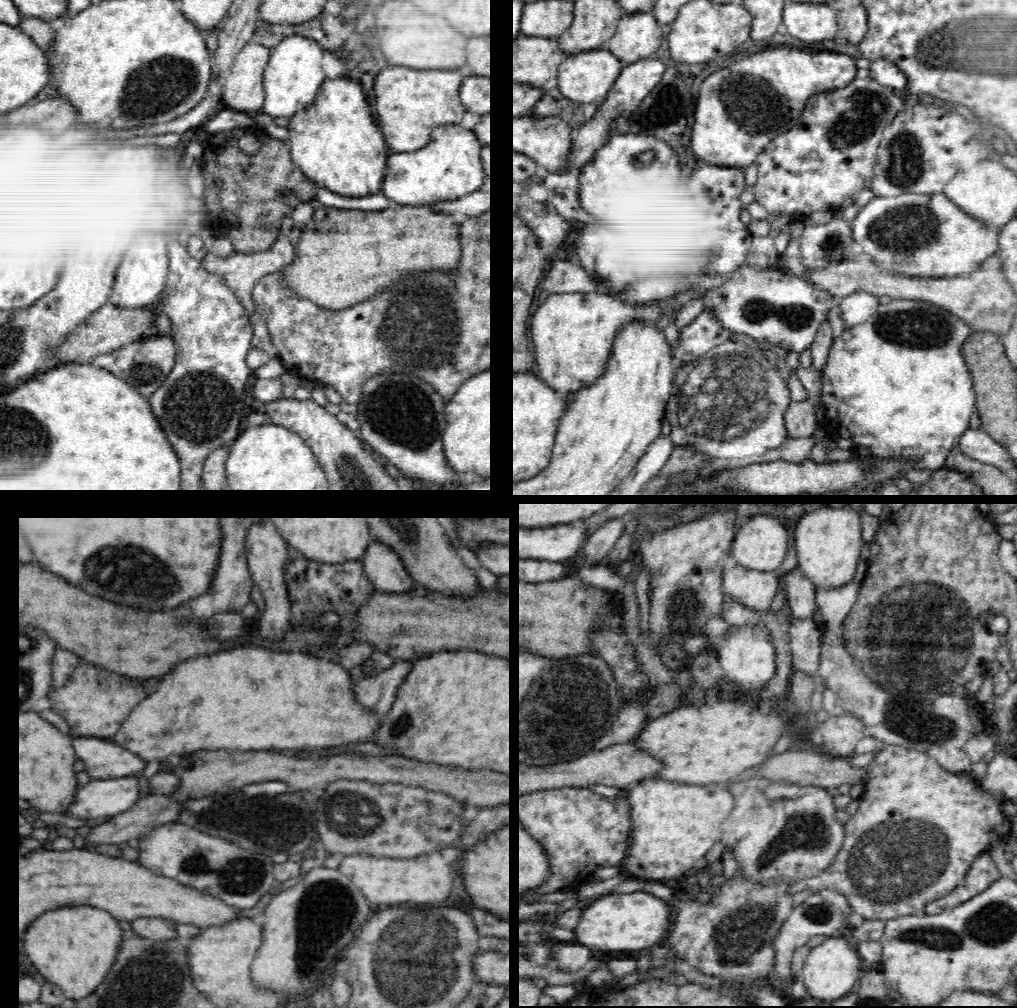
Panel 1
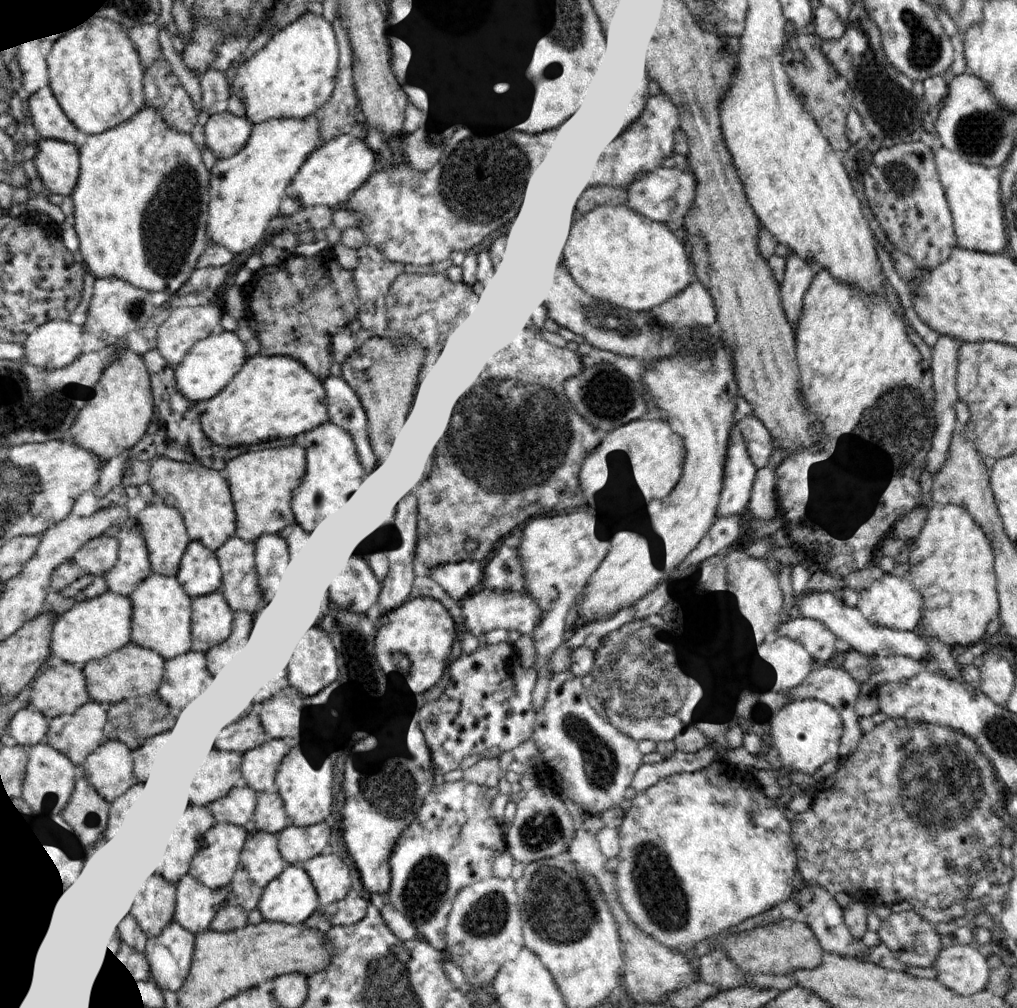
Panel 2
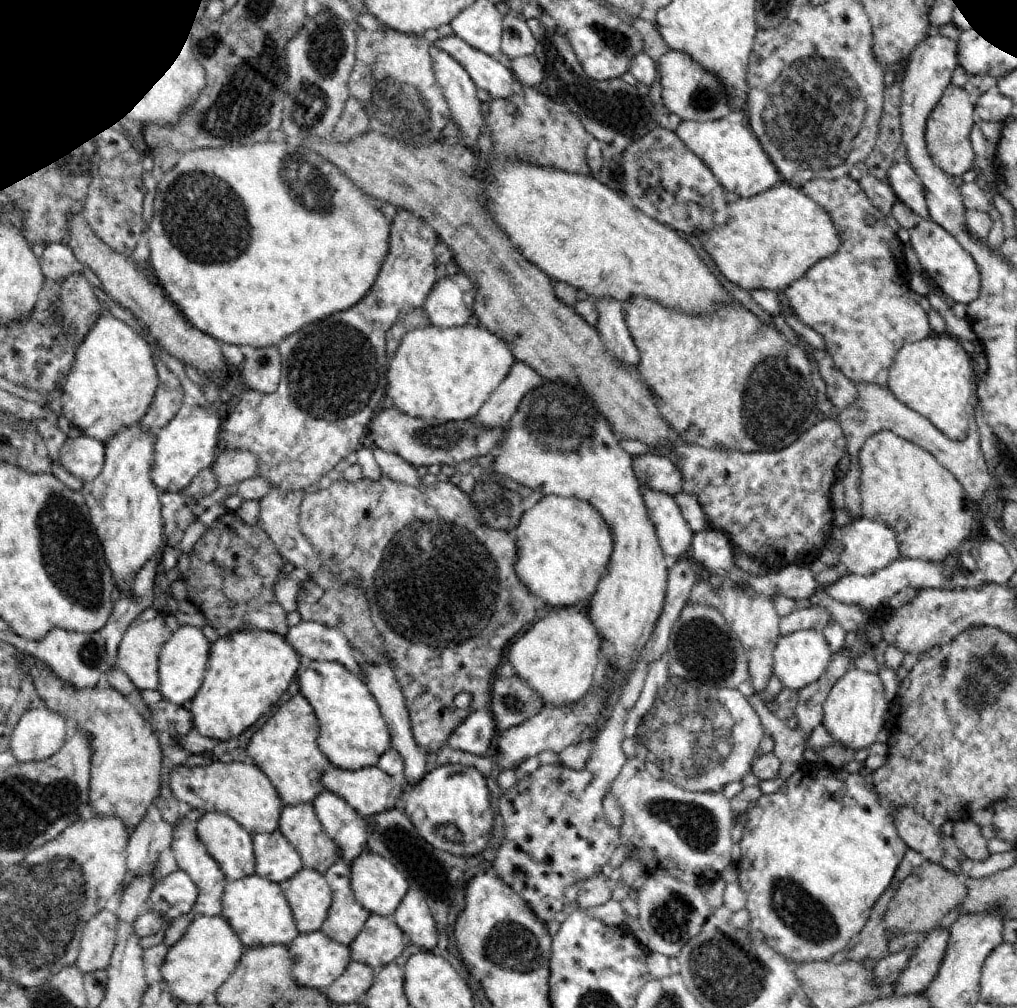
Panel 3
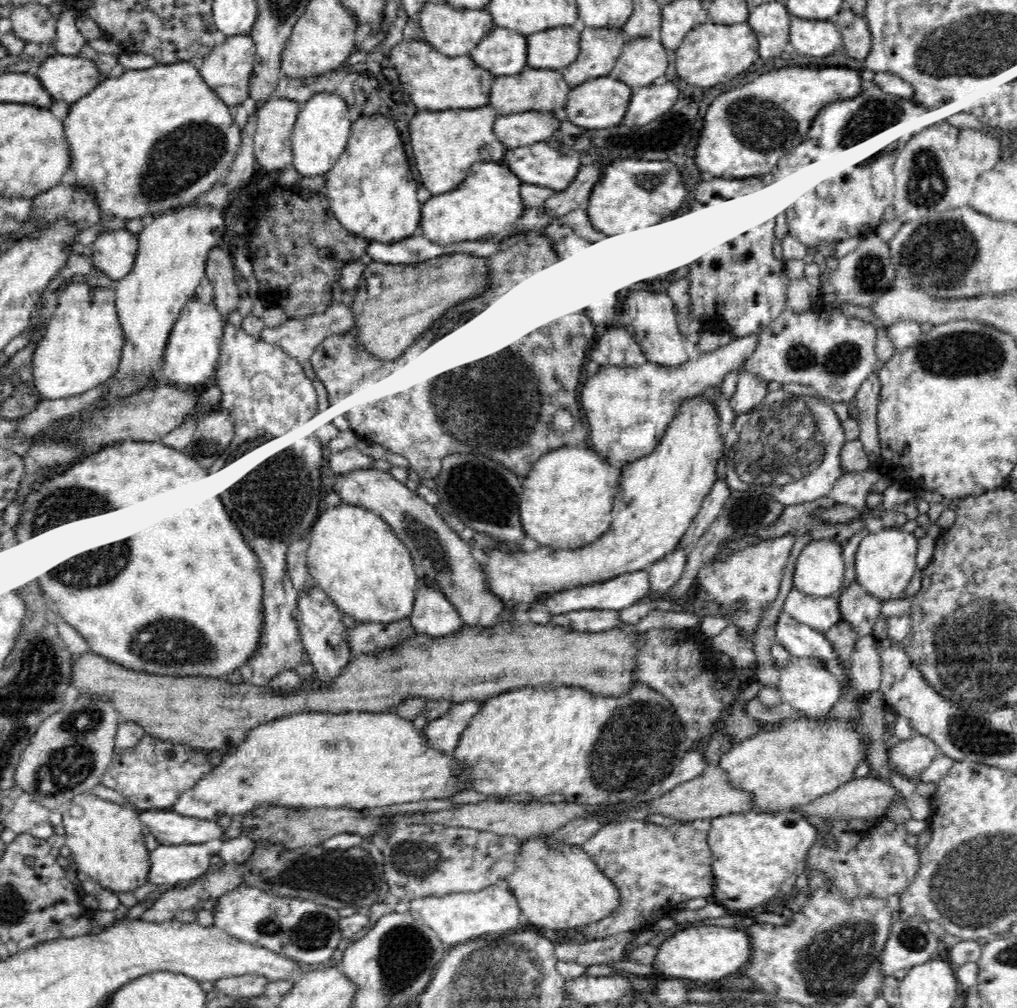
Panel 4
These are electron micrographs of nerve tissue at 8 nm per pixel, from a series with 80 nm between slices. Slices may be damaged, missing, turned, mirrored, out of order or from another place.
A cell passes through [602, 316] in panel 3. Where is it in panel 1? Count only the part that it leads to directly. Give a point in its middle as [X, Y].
[378, 693]

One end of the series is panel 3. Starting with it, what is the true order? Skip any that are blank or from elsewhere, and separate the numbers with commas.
3, 2, 4, 1

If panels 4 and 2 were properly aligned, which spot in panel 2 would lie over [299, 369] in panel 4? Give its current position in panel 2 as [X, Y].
[402, 256]

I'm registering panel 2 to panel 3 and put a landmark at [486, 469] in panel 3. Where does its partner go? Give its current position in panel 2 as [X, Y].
[618, 366]

